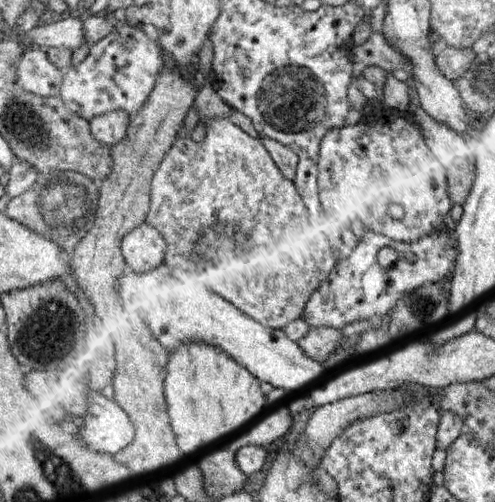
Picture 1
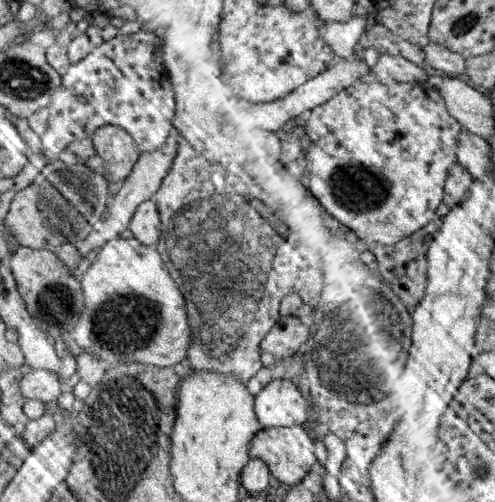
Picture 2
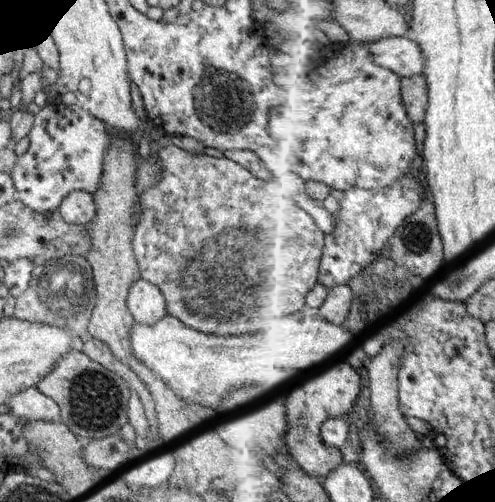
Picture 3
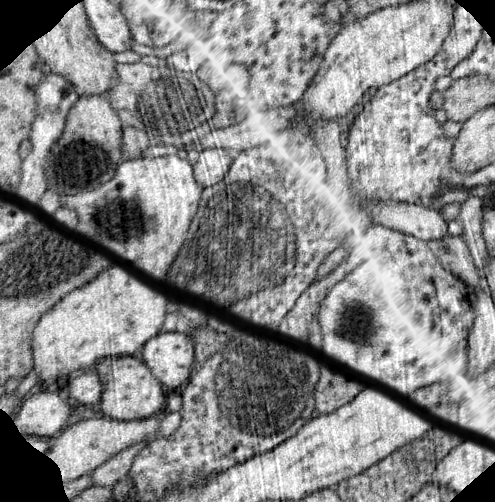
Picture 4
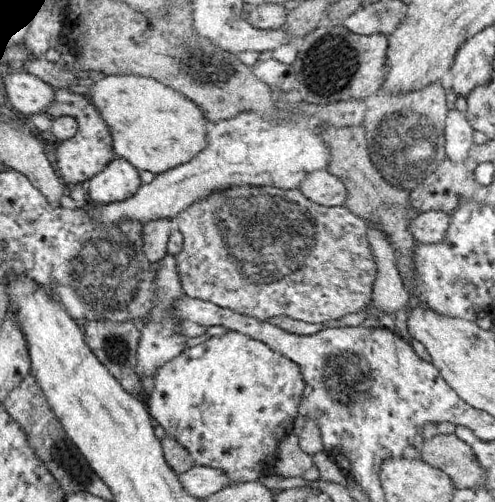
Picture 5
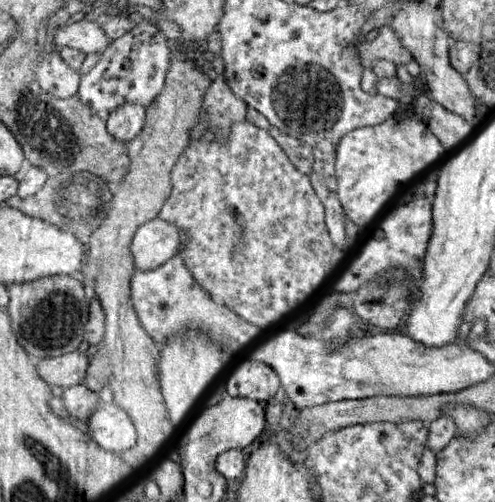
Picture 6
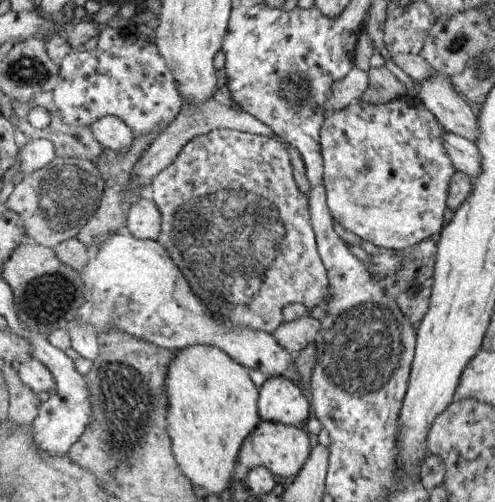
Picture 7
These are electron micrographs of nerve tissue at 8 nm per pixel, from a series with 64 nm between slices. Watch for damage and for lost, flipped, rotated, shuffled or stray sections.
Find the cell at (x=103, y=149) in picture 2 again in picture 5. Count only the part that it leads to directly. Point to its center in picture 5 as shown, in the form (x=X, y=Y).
(x=429, y=229)

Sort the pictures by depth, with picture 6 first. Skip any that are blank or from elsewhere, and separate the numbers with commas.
6, 1, 3, 5, 7, 4, 2

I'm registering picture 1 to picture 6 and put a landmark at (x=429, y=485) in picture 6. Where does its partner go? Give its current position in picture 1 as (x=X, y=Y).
(x=440, y=476)

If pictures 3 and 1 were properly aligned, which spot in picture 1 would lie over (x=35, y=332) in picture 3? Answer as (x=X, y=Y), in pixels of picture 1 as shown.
(x=19, y=238)

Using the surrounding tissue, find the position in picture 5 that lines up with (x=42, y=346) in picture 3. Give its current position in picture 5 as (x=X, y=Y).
(x=399, y=73)

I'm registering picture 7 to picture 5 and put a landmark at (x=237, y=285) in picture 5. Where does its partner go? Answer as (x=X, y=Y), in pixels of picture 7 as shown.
(x=290, y=234)

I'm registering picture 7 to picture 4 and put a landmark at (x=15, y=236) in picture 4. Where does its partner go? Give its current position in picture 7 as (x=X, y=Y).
(x=81, y=421)

